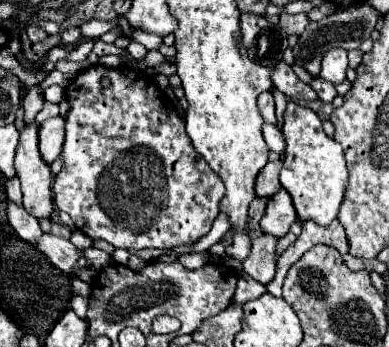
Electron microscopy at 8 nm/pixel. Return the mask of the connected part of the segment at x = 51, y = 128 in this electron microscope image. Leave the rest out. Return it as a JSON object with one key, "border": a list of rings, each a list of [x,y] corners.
{"border":[[[56,116],[52,120],[46,120],[40,130],[38,130],[38,138],[40,138],[40,156],[42,160],[50,166],[62,152],[62,144],[64,144],[64,118]]]}

